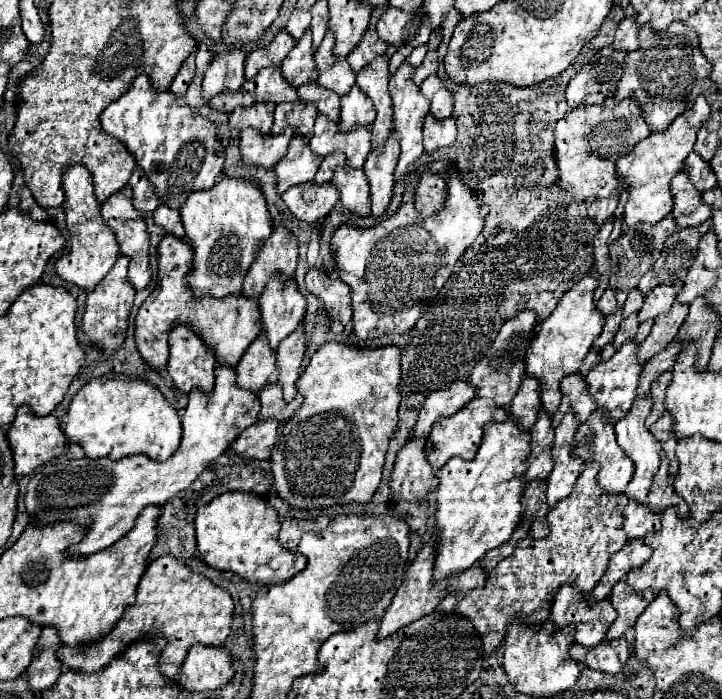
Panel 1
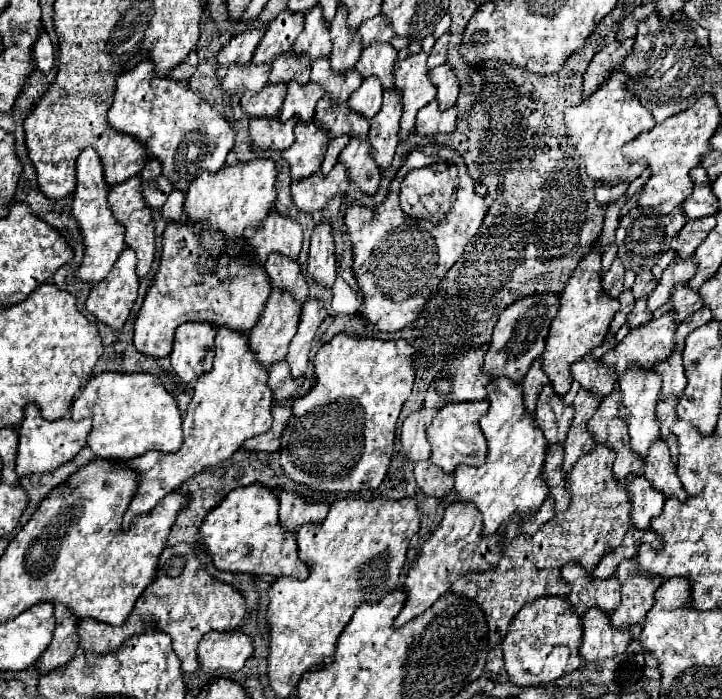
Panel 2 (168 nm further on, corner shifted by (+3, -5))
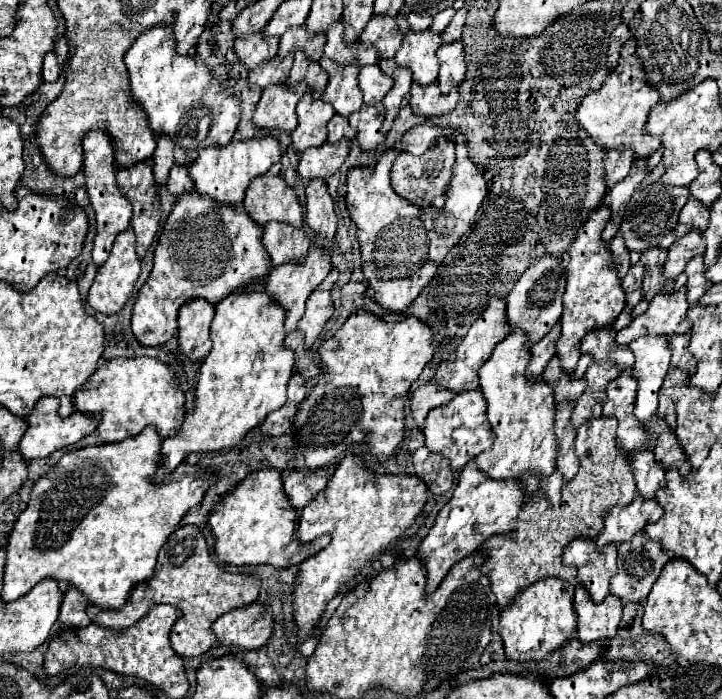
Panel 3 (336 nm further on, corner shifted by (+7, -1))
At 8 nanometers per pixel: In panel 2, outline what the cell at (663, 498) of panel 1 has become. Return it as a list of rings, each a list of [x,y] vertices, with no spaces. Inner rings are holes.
[[[657,441],[653,443],[653,447],[649,449],[649,455],[645,459],[645,475],[643,475],[653,489],[661,491],[665,497],[675,495],[679,501],[687,501],[687,493],[677,477],[675,471],[675,463],[669,457],[669,449],[665,441]]]

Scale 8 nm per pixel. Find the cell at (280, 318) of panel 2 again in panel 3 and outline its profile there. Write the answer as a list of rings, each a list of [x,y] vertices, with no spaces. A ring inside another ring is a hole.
[[[309,247],[309,253],[305,257],[303,263],[285,263],[285,265],[279,265],[271,271],[271,275],[267,277],[267,291],[271,293],[271,297],[281,303],[285,309],[287,309],[287,321],[285,321],[285,331],[291,333],[299,319],[303,317],[305,313],[305,301],[307,297],[311,295],[311,291],[327,277],[327,273],[333,269],[333,263],[331,263],[331,253],[329,249],[325,247]]]

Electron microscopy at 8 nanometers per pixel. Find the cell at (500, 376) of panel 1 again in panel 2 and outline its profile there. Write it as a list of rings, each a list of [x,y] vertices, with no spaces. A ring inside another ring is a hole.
[[[541,293],[541,295],[531,295],[521,301],[515,301],[509,305],[501,315],[499,321],[495,323],[493,337],[489,343],[489,349],[485,353],[483,361],[483,373],[489,375],[491,379],[507,377],[509,381],[521,383],[523,377],[527,375],[531,363],[541,357],[545,349],[545,337],[551,325],[551,319],[555,317],[559,307],[559,295],[553,293]]]

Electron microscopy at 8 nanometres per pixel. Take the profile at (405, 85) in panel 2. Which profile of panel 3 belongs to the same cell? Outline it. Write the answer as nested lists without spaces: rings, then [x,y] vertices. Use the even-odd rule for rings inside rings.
[[[411,27],[403,35],[401,49],[395,55],[397,65],[405,65],[413,71],[413,79],[421,85],[431,85],[437,79],[437,49],[441,45],[441,35],[425,29],[425,31],[413,31]]]

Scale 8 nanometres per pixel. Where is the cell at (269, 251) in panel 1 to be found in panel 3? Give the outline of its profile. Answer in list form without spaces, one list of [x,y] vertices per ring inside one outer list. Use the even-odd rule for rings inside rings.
[[[271,171],[249,185],[243,205],[259,225],[269,221],[289,223],[293,227],[303,225],[303,209],[295,189],[287,185],[281,175]]]

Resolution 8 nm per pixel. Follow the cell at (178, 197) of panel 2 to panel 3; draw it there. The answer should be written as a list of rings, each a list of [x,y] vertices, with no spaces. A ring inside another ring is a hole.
[[[175,165],[169,173],[169,181],[167,181],[167,187],[173,195],[181,195],[185,191],[191,191],[193,189],[193,179],[189,177],[187,173],[187,167],[181,167],[181,165]]]

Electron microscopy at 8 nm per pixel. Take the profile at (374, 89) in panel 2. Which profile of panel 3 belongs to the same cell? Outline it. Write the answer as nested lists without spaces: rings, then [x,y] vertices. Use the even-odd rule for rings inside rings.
[[[377,63],[365,65],[361,67],[361,73],[359,73],[359,87],[363,91],[365,105],[373,105],[377,101],[383,101],[385,93],[389,93],[389,89],[393,87],[393,79],[385,75]]]

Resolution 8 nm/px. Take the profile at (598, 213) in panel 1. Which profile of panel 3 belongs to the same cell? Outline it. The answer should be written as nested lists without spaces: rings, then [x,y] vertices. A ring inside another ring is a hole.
[[[609,149],[605,159],[605,183],[607,189],[611,189],[615,183],[625,179],[629,175],[633,163],[633,149]]]

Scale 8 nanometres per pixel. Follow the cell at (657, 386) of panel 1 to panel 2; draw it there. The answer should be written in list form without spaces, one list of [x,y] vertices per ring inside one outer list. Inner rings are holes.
[[[673,353],[665,361],[657,363],[655,371],[663,379],[663,387],[661,387],[661,393],[659,393],[661,399],[665,399],[669,395],[677,395],[679,397],[683,393],[683,389],[687,385],[687,377],[683,373],[683,365],[681,365],[681,355],[679,353]]]

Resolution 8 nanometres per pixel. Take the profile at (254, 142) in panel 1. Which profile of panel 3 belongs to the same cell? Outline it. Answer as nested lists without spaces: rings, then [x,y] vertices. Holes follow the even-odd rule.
[[[287,81],[269,85],[261,95],[261,101],[257,103],[257,109],[253,113],[253,123],[263,129],[277,129],[291,133],[297,127],[295,107],[305,89],[307,89],[305,81],[293,87]]]

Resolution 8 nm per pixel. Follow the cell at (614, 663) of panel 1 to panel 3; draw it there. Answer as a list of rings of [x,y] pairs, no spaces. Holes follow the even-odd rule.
[[[577,585],[573,607],[577,613],[577,637],[583,643],[607,639],[617,633],[621,621],[621,609],[623,609],[619,597],[609,595],[605,597],[605,601],[593,603],[589,601],[589,593],[585,593],[585,589]]]

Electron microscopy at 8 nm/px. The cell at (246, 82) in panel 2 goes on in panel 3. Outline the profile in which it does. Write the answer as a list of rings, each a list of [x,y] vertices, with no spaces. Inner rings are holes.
[[[253,33],[253,37],[235,39],[235,51],[247,69],[255,69],[259,63],[277,55],[279,37],[265,37],[265,33]]]

